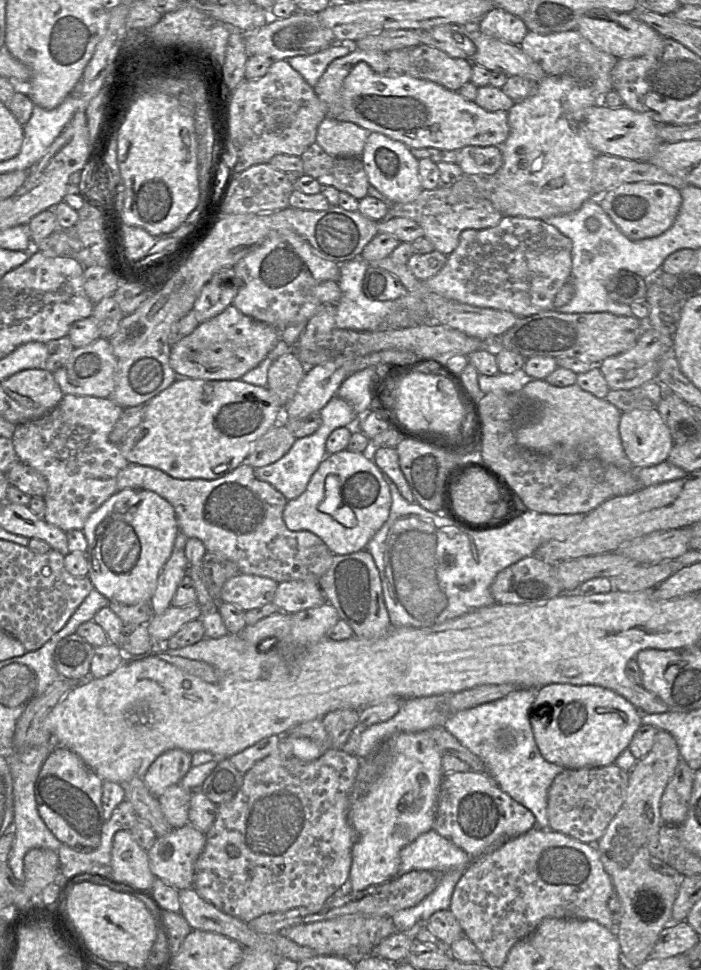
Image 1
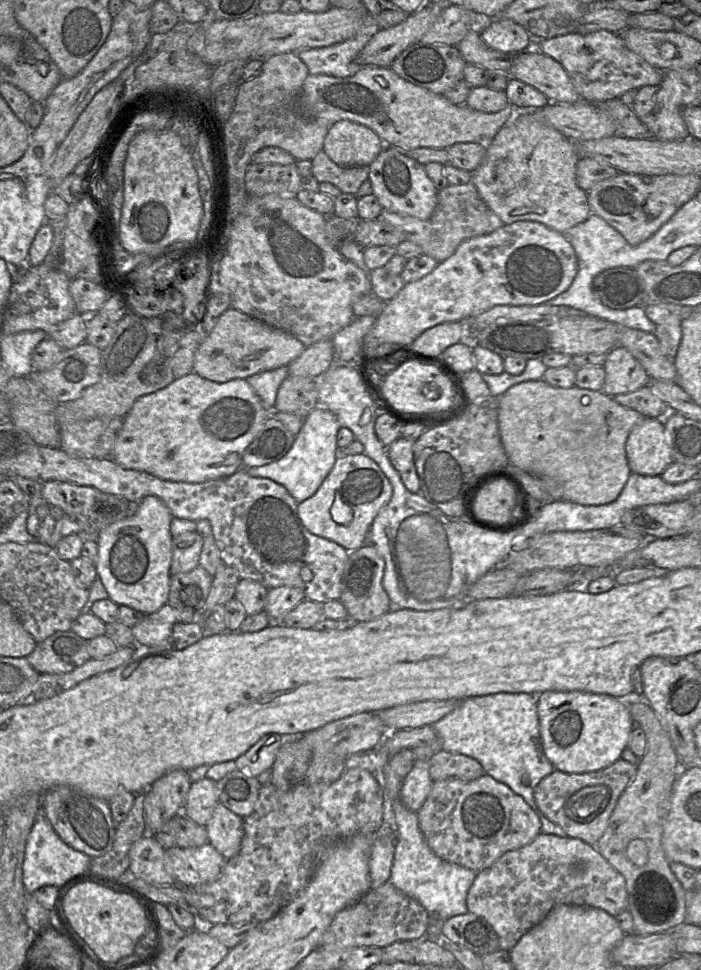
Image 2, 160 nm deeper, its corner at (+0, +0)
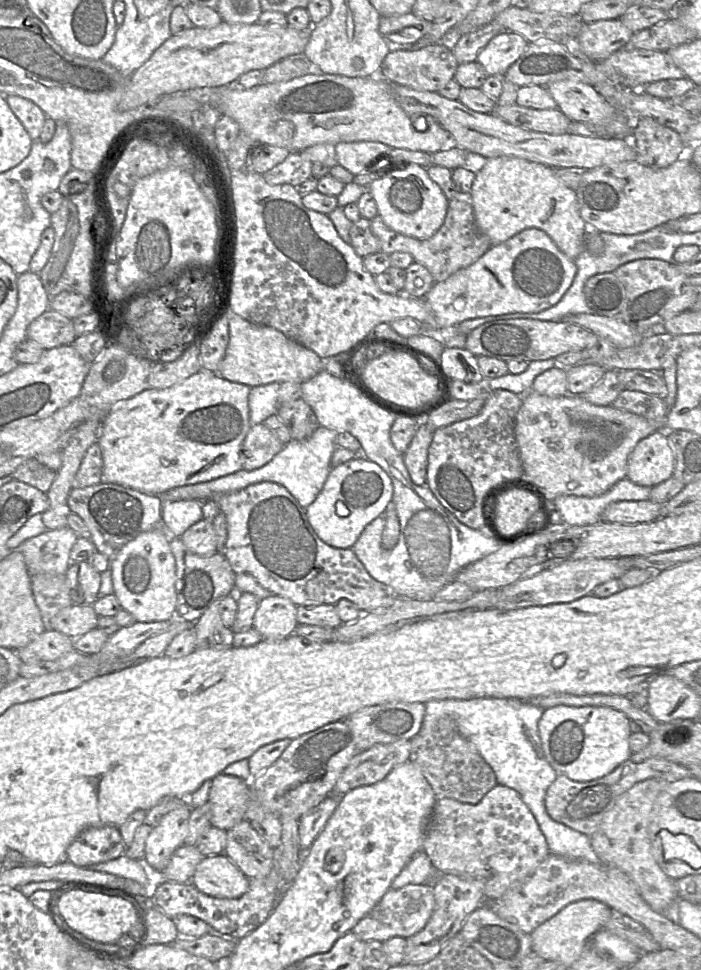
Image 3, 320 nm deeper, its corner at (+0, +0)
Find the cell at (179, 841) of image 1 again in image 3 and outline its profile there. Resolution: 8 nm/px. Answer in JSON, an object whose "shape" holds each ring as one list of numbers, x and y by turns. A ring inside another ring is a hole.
{"shape":[[225,855,204,857,191,883,202,893,217,898,239,898,247,892,249,879]]}

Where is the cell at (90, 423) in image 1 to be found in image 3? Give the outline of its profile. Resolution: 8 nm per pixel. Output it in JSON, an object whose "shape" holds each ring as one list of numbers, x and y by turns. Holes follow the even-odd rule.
{"shape":[[67,526,47,529,24,541,15,550,23,554,30,576,41,573,66,574,71,563,70,552,78,537]]}

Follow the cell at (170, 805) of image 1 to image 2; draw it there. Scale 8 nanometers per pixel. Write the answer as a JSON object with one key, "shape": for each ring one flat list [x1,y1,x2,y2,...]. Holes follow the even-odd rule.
{"shape":[[203,778,191,784,182,813,190,820,206,827,218,803,216,782]]}

